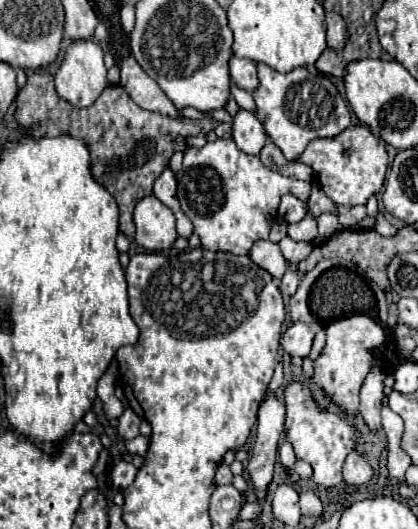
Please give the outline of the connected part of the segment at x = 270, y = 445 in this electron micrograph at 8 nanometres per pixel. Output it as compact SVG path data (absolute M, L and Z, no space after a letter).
M275 395L267 397L259 407L257 439L245 467L245 471L249 473L247 479L259 501L267 497L267 489L273 479L277 443L279 443L279 437L283 435L283 421L285 421L283 399L277 399Z

